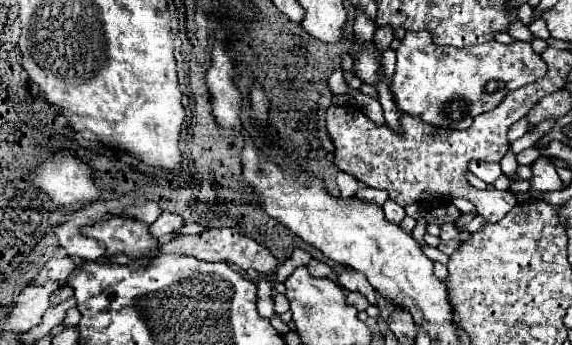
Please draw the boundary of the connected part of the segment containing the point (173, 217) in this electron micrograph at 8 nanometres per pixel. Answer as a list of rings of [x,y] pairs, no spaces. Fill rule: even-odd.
[[[161,214],[161,216],[157,218],[157,222],[153,222],[153,224],[149,226],[149,232],[151,232],[153,238],[161,238],[161,236],[165,236],[165,234],[175,232],[179,226],[183,226],[181,216],[177,216],[177,214]]]

